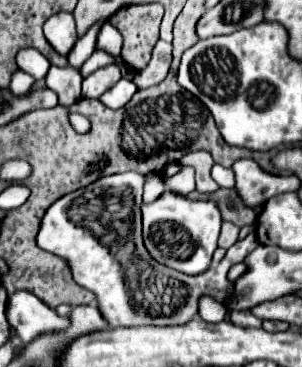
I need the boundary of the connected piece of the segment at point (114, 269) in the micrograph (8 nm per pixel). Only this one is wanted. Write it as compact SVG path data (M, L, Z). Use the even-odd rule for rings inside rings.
M130 170L130 172L122 172L122 174L104 176L86 188L78 188L62 198L58 198L46 210L46 214L40 222L38 236L36 236L36 244L42 250L52 252L52 254L60 256L62 260L66 260L66 264L70 266L72 278L80 286L84 286L86 290L92 290L96 294L100 312L110 322L112 328L116 328L116 326L146 326L146 324L176 326L176 324L190 322L198 314L198 298L200 296L208 294L216 300L224 300L226 294L230 296L230 292L234 290L234 284L226 278L228 270L234 264L244 262L244 258L258 246L256 236L248 234L244 240L230 246L226 256L218 264L212 264L206 272L202 272L198 276L180 274L176 270L170 270L170 268L158 264L152 256L146 254L146 248L142 244L142 186L144 186L144 176ZM126 218L132 218L133 236L130 234L130 230L122 230L122 222Z

